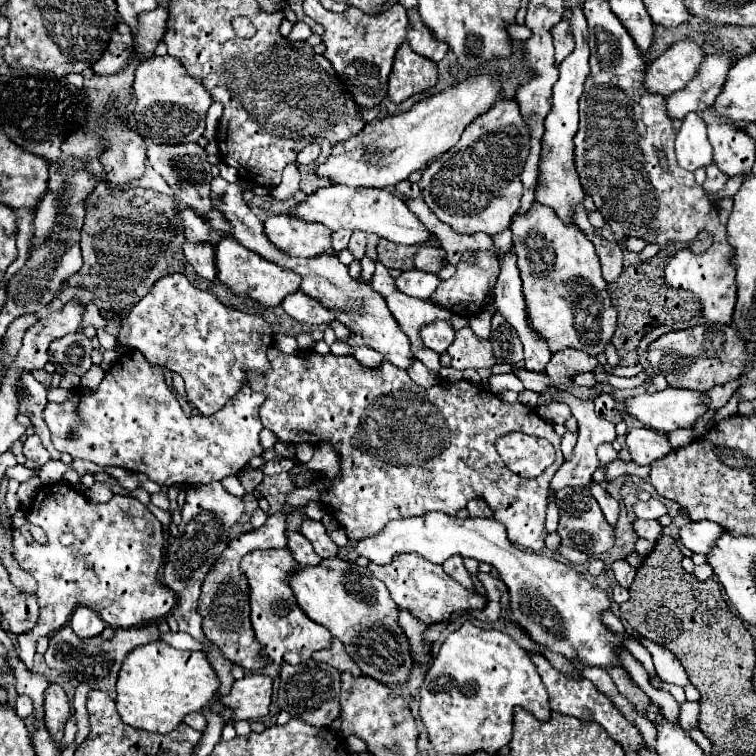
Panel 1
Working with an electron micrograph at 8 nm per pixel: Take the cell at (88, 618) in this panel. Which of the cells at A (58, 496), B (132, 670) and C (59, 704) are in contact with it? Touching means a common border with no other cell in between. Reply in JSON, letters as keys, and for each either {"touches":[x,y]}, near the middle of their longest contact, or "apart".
{"A":{"touches":[90,609]},"B":"apart","C":"apart"}

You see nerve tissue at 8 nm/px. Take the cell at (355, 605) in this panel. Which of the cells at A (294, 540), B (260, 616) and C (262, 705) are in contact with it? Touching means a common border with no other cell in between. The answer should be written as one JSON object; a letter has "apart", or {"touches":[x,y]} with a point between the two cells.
{"A":{"touches":[311,565]},"B":{"touches":[301,607]},"C":"apart"}

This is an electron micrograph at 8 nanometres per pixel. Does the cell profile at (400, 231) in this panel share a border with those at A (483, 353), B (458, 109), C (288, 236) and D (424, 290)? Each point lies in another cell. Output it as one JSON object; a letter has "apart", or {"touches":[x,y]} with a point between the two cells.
{"A":"apart","B":{"touches":[358,187]},"C":{"touches":[311,221]},"D":"apart"}

